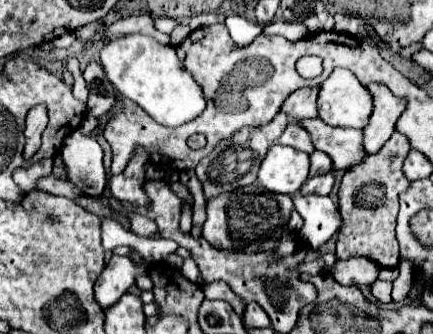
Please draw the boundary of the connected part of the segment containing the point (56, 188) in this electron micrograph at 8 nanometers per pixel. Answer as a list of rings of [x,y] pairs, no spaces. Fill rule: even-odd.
[[[49,175],[49,177],[39,179],[37,189],[39,189],[39,191],[43,191],[43,193],[63,195],[63,197],[71,197],[71,199],[75,199],[75,197],[81,193],[81,189],[79,189],[79,187],[75,189],[75,185],[71,185],[67,179],[65,179],[65,181],[61,181],[61,179],[57,179],[55,175]]]

